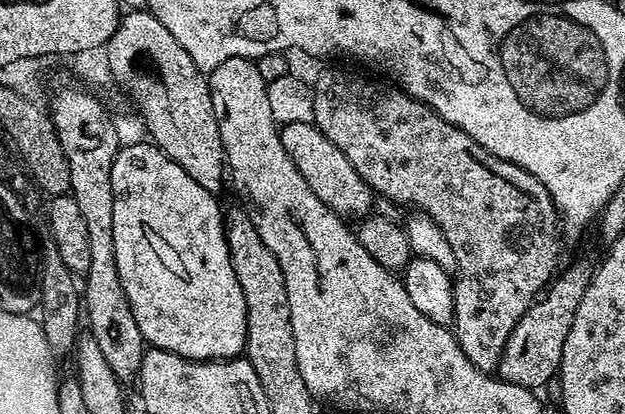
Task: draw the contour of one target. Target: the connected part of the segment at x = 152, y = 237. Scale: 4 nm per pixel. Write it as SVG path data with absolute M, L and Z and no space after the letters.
M124 143L113 162L111 185L113 186L113 254L117 258L117 274L121 278L121 286L125 286L125 298L129 298L133 318L137 318L137 326L141 330L144 341L152 348L172 352L186 360L233 360L242 357L247 347L245 294L233 268L227 245L225 216L222 211L219 213L219 204L215 201L216 193L210 192L205 186L189 178L189 174L185 174L185 170L181 170L181 166L173 162L173 158L169 158L153 144L133 148Z

